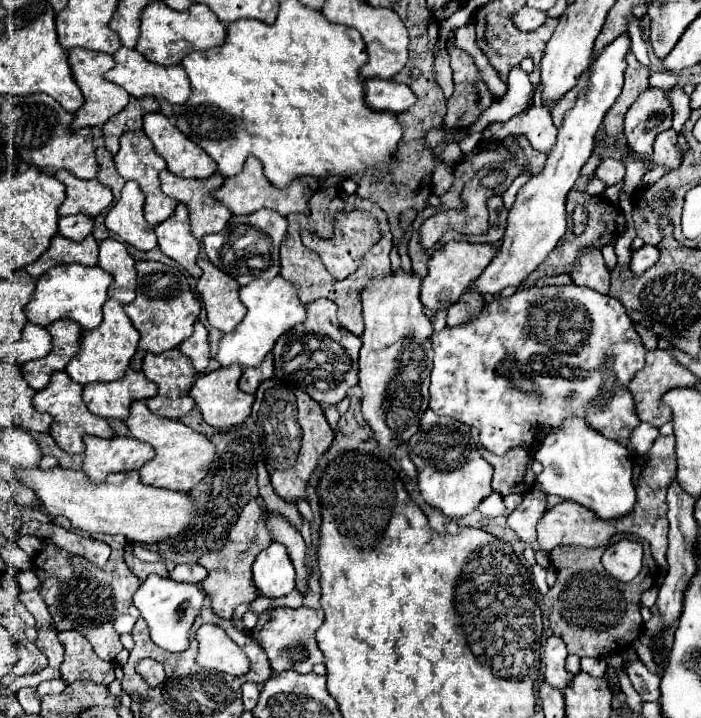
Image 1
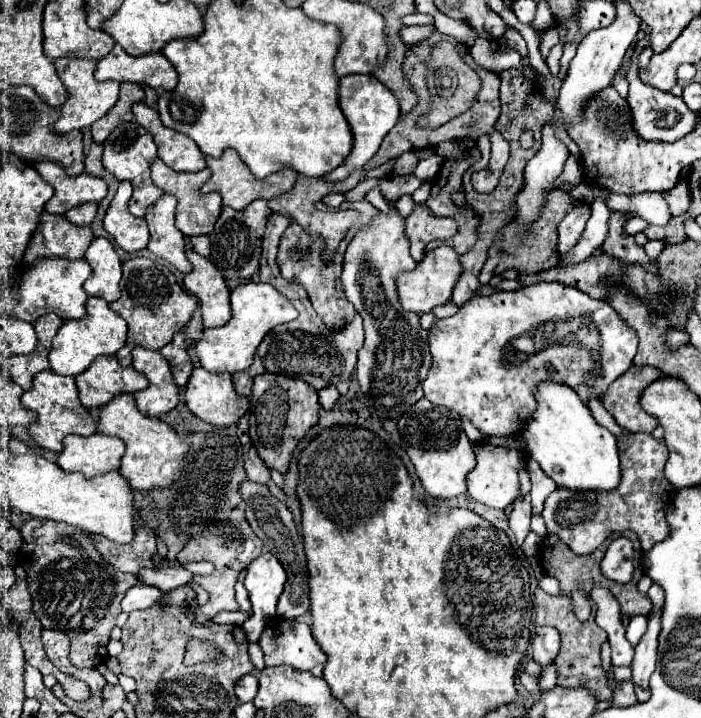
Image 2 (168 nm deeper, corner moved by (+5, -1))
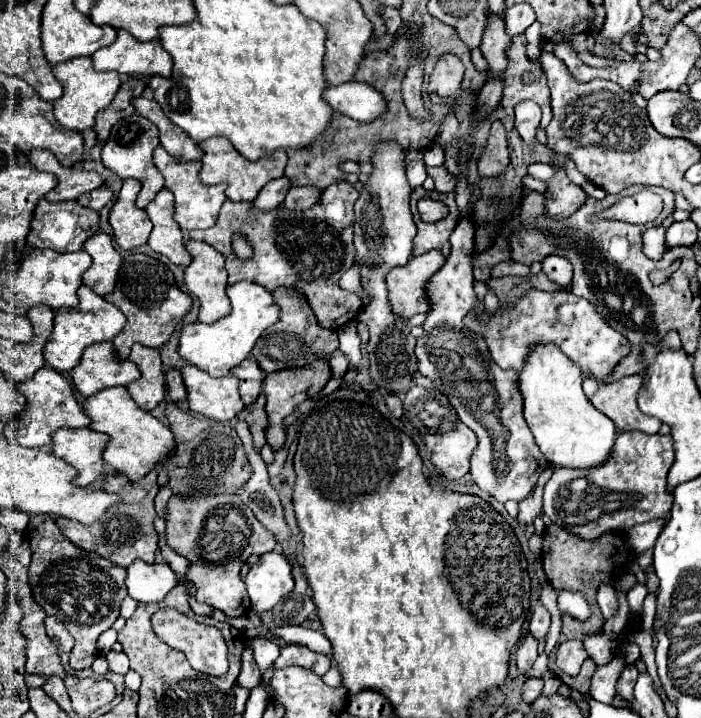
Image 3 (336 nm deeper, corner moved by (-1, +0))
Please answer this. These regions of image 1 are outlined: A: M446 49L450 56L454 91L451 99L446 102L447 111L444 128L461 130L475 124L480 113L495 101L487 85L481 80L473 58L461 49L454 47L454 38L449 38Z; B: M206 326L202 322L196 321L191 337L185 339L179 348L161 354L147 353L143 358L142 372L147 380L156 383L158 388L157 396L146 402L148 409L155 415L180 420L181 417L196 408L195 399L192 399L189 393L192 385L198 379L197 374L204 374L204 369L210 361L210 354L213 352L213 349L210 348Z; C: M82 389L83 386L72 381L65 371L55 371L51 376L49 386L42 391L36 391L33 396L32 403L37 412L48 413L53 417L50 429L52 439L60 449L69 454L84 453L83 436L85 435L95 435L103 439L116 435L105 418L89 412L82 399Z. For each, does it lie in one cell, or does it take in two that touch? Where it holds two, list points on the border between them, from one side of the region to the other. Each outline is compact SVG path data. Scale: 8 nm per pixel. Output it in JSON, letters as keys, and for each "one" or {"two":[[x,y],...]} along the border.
{"A":"one","B":{"two":[[178,348],[190,360],[192,366],[198,372]]},"C":"one"}

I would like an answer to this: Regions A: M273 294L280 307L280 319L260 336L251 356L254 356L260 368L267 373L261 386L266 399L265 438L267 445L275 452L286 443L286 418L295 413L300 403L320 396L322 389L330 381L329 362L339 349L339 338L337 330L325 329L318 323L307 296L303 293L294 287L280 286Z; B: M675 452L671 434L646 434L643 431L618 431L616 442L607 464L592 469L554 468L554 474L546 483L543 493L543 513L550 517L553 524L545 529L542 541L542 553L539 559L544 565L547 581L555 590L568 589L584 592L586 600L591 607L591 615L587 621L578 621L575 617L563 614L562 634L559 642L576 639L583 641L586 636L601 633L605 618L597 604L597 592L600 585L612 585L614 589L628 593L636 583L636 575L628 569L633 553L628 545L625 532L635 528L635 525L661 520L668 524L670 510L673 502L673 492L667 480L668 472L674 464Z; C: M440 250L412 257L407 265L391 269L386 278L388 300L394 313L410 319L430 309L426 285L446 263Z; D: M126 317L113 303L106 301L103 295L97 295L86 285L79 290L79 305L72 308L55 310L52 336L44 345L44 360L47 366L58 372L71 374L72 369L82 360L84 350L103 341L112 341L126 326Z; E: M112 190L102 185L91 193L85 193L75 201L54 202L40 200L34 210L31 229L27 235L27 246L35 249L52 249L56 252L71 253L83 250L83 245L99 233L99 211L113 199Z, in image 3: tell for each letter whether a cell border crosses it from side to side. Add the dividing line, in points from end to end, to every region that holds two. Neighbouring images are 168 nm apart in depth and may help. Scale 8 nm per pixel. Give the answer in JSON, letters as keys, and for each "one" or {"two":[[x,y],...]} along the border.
{"A":{"two":[[328,362],[316,359],[302,367],[282,368],[267,374]]},"B":{"two":[[552,524],[557,524],[585,540],[593,540],[607,530],[616,529],[623,533]]},"C":"one","D":"one","E":{"two":[[77,200],[82,207],[91,208],[97,212]]}}

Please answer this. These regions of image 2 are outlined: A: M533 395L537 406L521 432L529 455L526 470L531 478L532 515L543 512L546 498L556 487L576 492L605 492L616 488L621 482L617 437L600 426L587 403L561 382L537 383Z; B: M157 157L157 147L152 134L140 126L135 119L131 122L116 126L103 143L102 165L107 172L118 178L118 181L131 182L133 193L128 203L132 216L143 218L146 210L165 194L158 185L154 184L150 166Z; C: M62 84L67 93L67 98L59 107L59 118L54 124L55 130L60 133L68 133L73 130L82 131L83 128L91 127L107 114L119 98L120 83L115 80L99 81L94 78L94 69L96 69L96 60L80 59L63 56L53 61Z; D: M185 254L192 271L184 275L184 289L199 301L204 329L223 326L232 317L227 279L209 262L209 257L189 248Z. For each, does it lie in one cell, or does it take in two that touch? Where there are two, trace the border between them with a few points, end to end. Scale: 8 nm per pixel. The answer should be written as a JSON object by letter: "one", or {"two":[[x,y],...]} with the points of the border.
{"A":{"two":[[529,458],[531,457],[536,462],[556,486]]},"B":"one","C":"one","D":"one"}

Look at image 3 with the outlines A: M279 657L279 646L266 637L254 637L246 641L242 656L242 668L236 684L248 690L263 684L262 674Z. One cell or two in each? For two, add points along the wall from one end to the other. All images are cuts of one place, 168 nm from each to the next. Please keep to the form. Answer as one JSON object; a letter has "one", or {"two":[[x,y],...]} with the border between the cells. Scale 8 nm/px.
{"A":{"two":[[250,641],[253,659],[261,674]]}}

